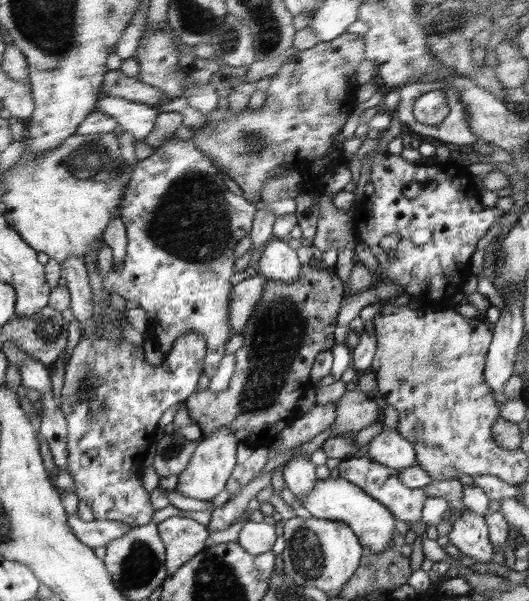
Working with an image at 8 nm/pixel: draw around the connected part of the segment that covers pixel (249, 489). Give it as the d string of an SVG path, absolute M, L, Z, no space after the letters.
M272 472L263 473L248 485L243 486L236 495L231 496L226 504L216 508L212 512L210 523L207 524L208 530L212 530L212 532L214 532L214 530L224 532L229 529L232 524L238 522L242 516L246 515L250 500L256 498L260 491L271 485L271 479Z

